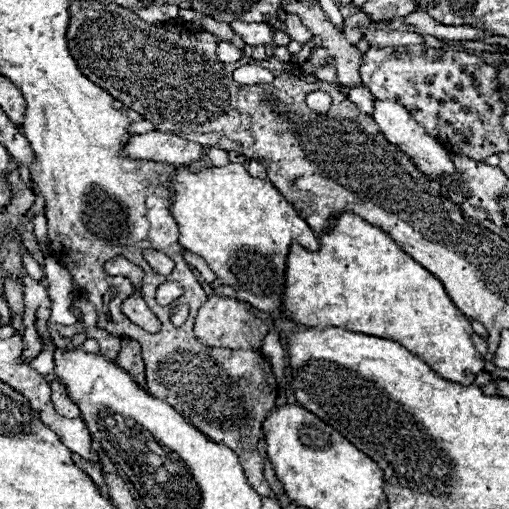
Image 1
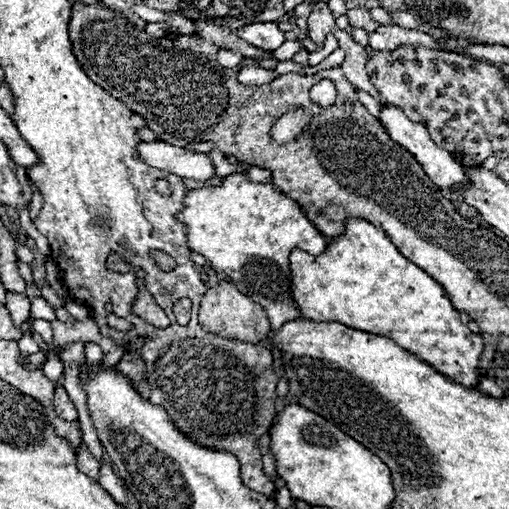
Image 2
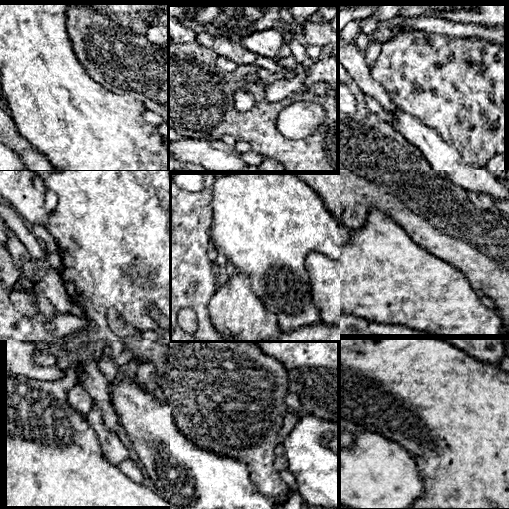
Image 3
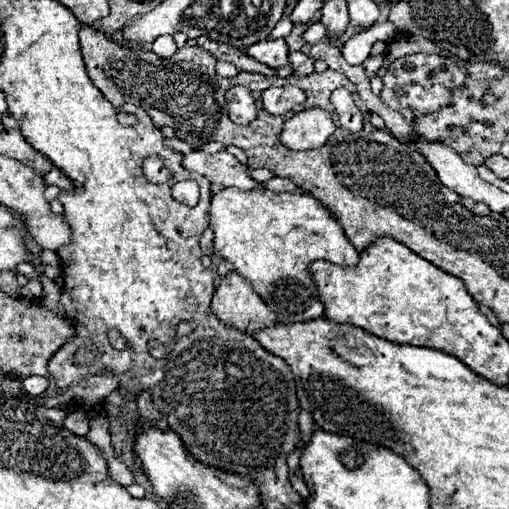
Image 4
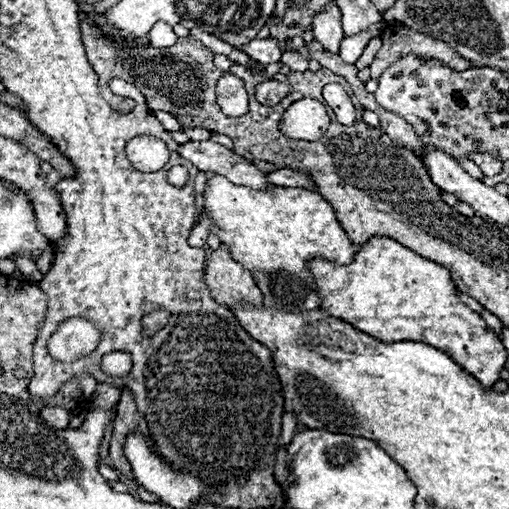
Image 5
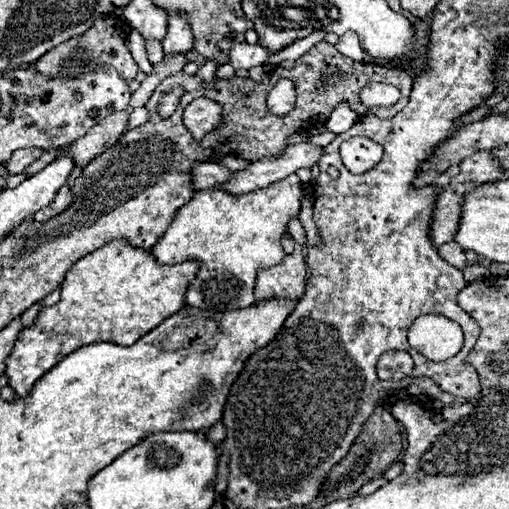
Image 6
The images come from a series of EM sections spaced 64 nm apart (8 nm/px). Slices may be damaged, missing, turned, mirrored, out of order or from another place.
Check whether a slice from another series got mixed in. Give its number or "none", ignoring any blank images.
none

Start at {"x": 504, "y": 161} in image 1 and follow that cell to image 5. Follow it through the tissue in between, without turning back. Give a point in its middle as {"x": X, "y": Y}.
{"x": 483, "y": 161}

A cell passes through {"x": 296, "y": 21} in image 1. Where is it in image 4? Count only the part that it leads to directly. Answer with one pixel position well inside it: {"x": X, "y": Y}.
{"x": 308, "y": 11}

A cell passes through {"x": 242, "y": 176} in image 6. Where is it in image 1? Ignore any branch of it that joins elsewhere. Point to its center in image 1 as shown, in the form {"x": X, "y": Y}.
{"x": 167, "y": 148}

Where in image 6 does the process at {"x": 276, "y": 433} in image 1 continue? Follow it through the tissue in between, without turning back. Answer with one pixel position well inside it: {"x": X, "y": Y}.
{"x": 170, "y": 478}

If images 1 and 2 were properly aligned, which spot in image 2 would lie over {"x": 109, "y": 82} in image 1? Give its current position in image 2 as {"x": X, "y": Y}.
{"x": 107, "y": 84}

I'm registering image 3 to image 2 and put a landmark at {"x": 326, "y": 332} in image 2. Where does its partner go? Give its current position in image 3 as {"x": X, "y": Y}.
{"x": 341, "y": 329}

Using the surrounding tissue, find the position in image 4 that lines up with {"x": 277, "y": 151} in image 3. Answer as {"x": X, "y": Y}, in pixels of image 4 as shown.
{"x": 277, "y": 165}

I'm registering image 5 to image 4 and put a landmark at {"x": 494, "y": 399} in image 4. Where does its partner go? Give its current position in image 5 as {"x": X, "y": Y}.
{"x": 476, "y": 399}

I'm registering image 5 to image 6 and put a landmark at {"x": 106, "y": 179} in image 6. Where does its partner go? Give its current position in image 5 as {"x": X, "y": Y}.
{"x": 402, "y": 180}

